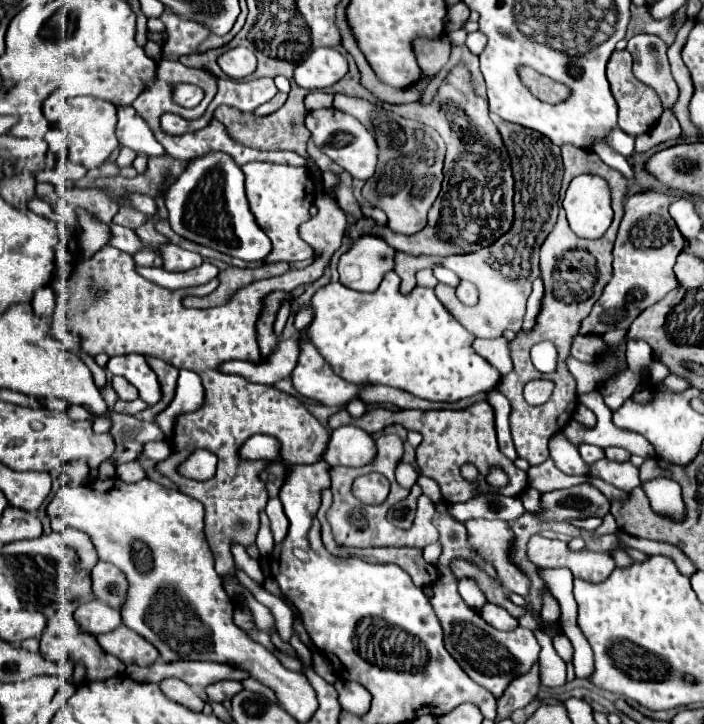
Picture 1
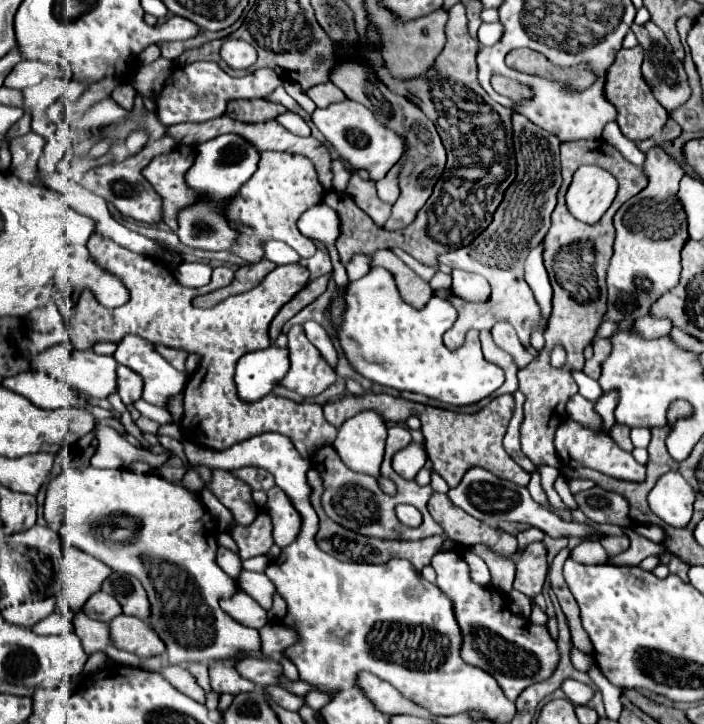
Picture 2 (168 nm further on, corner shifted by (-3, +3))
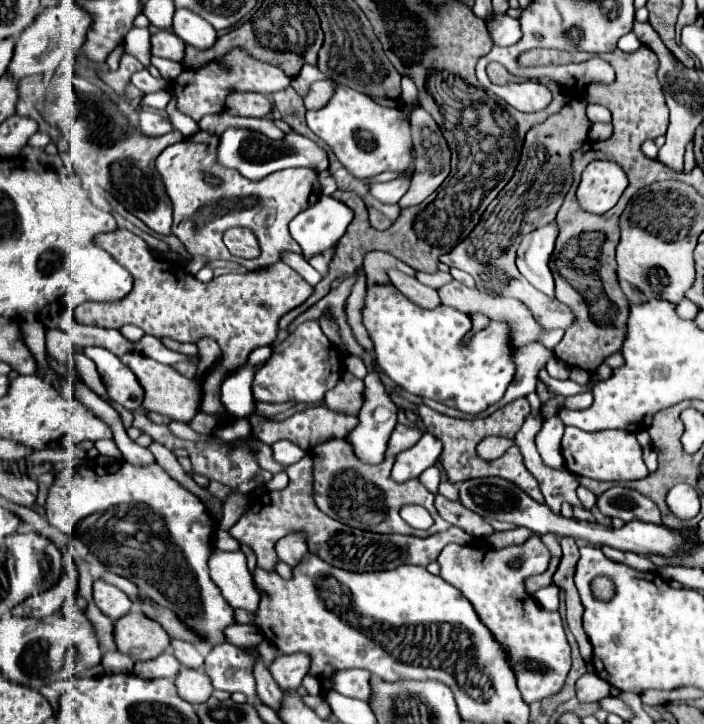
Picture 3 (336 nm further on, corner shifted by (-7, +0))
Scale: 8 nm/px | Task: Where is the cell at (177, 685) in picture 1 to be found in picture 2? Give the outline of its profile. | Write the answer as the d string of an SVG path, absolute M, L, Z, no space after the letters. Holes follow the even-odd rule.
M165 666L161 668L161 676L179 692L187 694L189 698L197 700L197 702L205 702L205 692L203 688L195 682L195 678L191 676L191 672L185 666Z

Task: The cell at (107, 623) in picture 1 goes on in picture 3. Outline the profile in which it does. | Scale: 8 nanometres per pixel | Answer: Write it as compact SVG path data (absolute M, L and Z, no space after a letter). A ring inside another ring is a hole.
M103 579L93 581L93 601L101 609L101 613L111 617L113 621L117 621L125 613L129 613L133 607L129 597L121 589L117 589L115 585L111 585Z

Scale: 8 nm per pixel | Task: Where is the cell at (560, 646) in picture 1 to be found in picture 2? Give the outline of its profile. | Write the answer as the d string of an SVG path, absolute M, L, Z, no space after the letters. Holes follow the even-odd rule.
M571 646L571 662L573 662L573 666L577 668L577 670L587 670L589 668L589 662L591 662L591 658L587 656L587 654L581 654L575 646Z

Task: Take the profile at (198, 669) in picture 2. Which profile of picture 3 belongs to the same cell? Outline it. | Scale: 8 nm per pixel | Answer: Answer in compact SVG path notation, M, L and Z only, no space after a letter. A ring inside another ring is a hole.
M173 639L173 641L171 641L171 649L173 649L175 657L177 657L185 667L203 671L203 653L201 653L195 645L191 645L191 643L187 643L187 641Z

